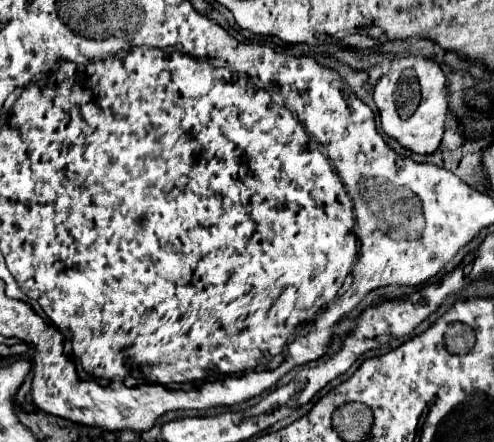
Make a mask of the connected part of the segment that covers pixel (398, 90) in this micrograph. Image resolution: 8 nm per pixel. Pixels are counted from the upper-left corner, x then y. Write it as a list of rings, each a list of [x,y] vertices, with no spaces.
[[[416,55],[392,61],[390,73],[374,87],[374,103],[380,111],[380,125],[384,133],[412,153],[432,155],[440,147],[444,119],[448,113],[444,83],[446,77],[436,61]]]

